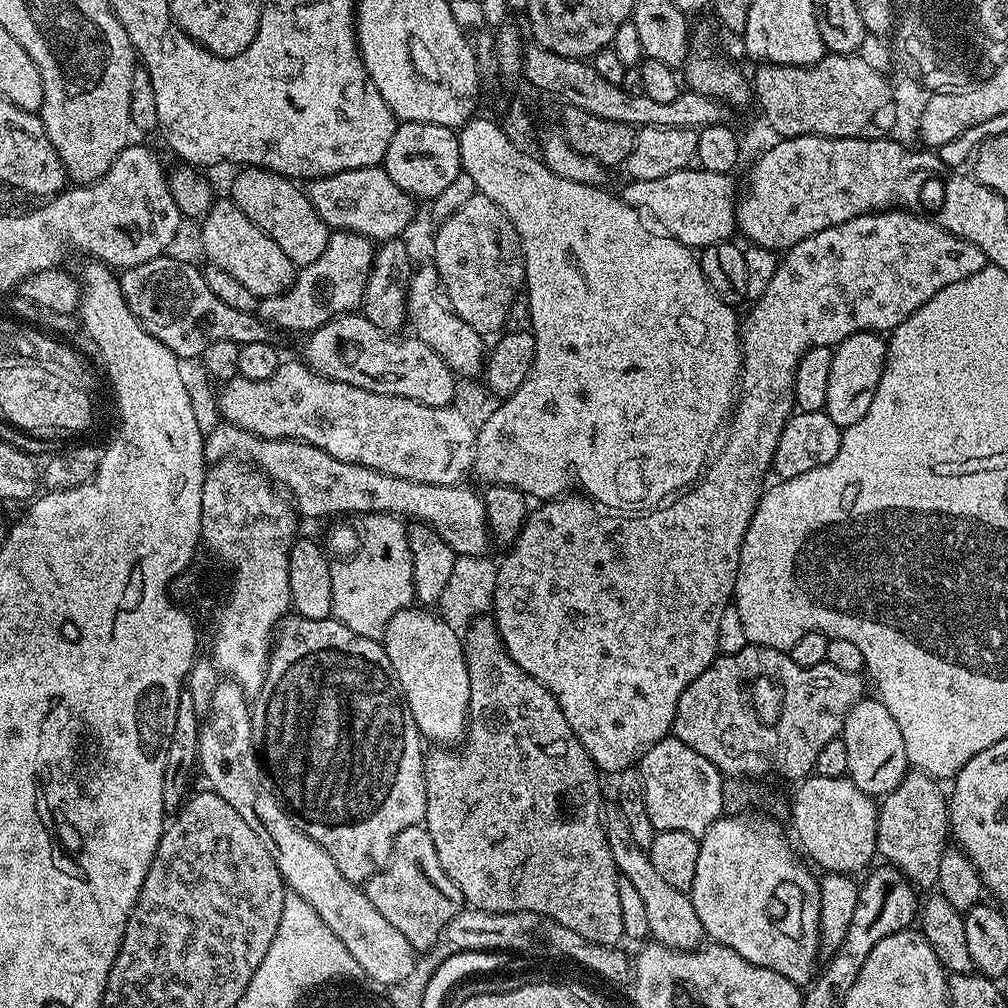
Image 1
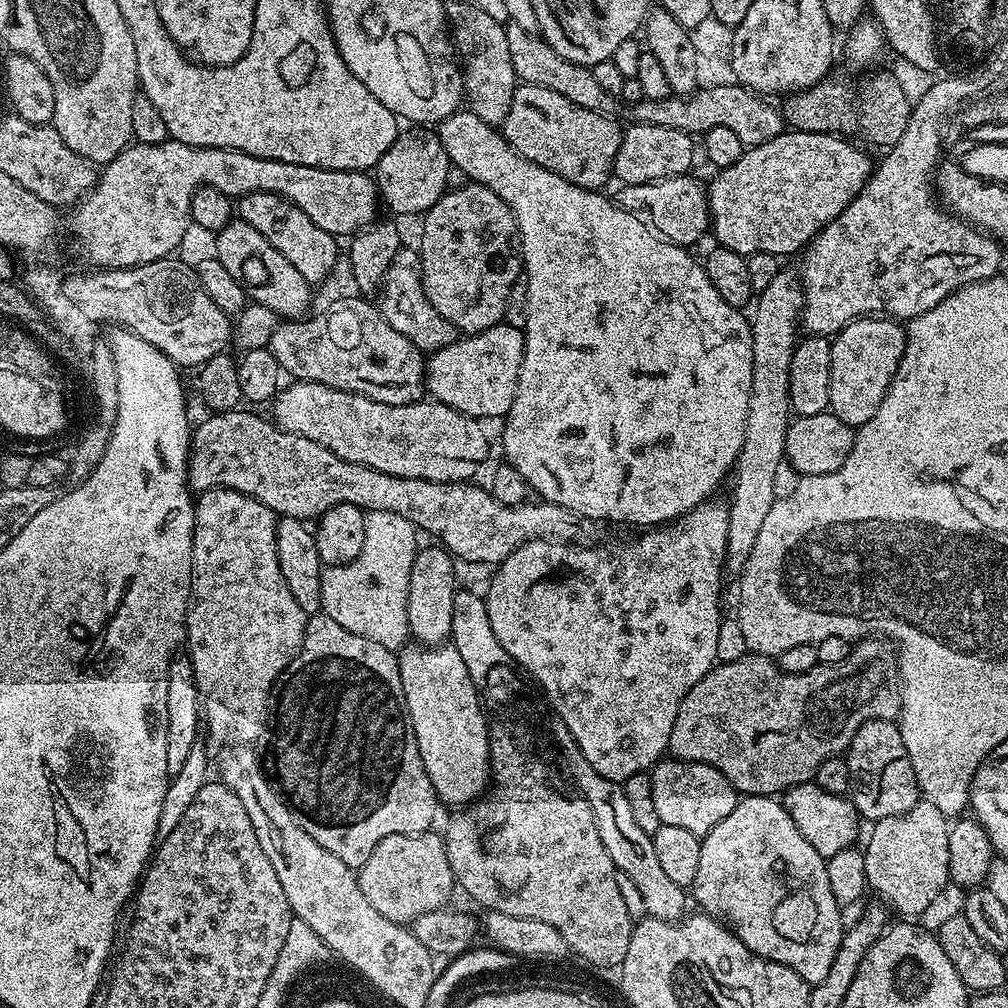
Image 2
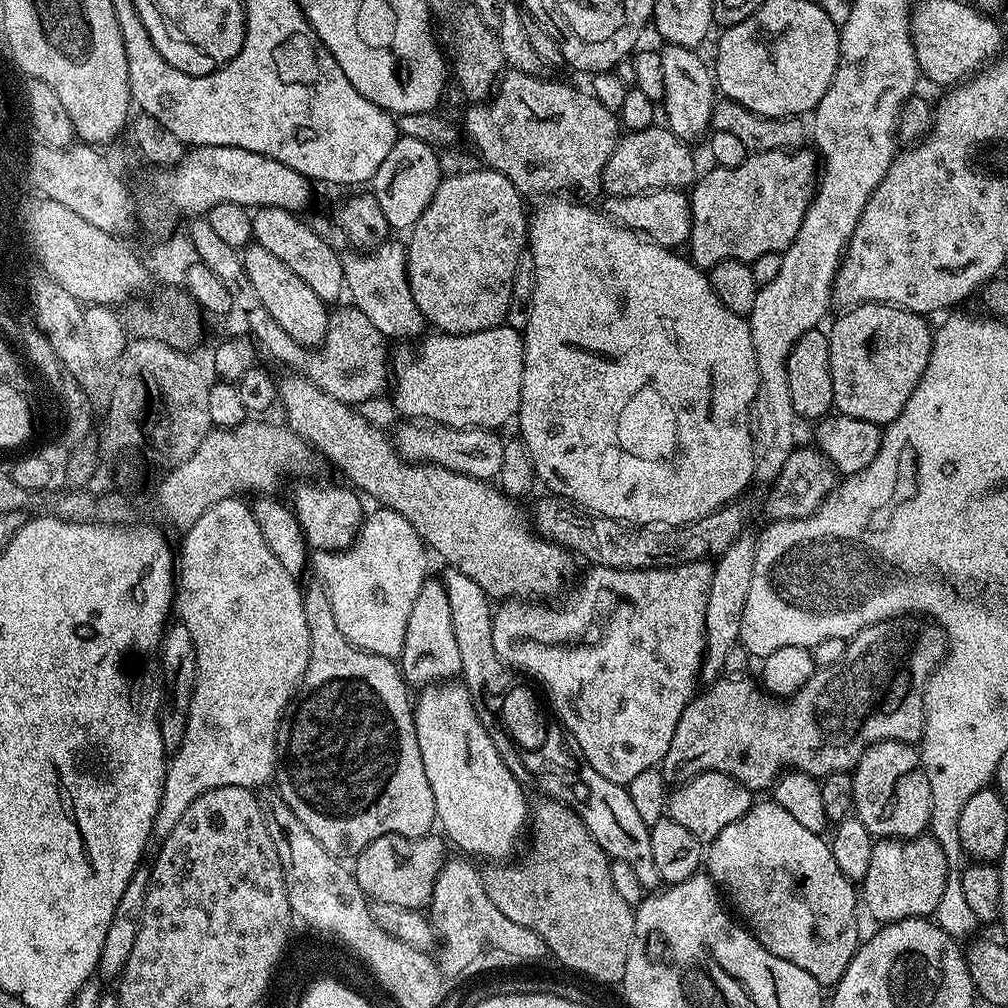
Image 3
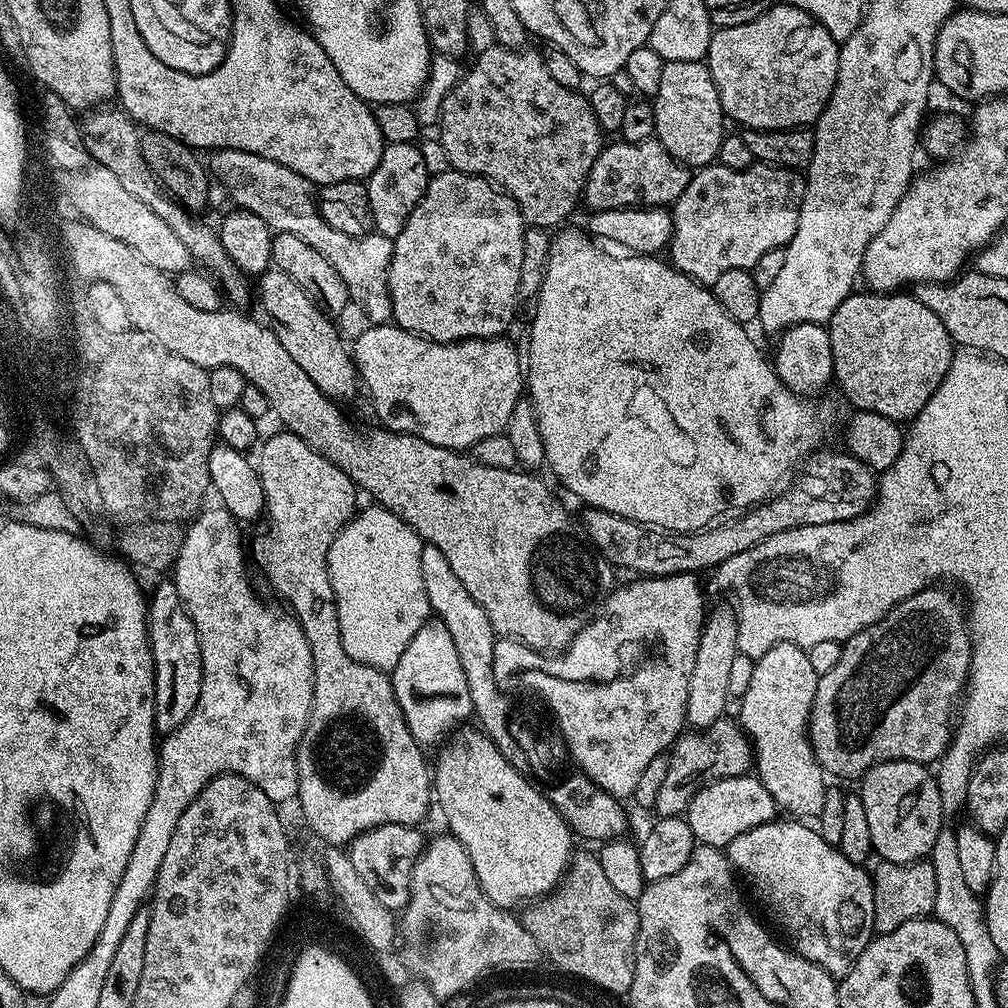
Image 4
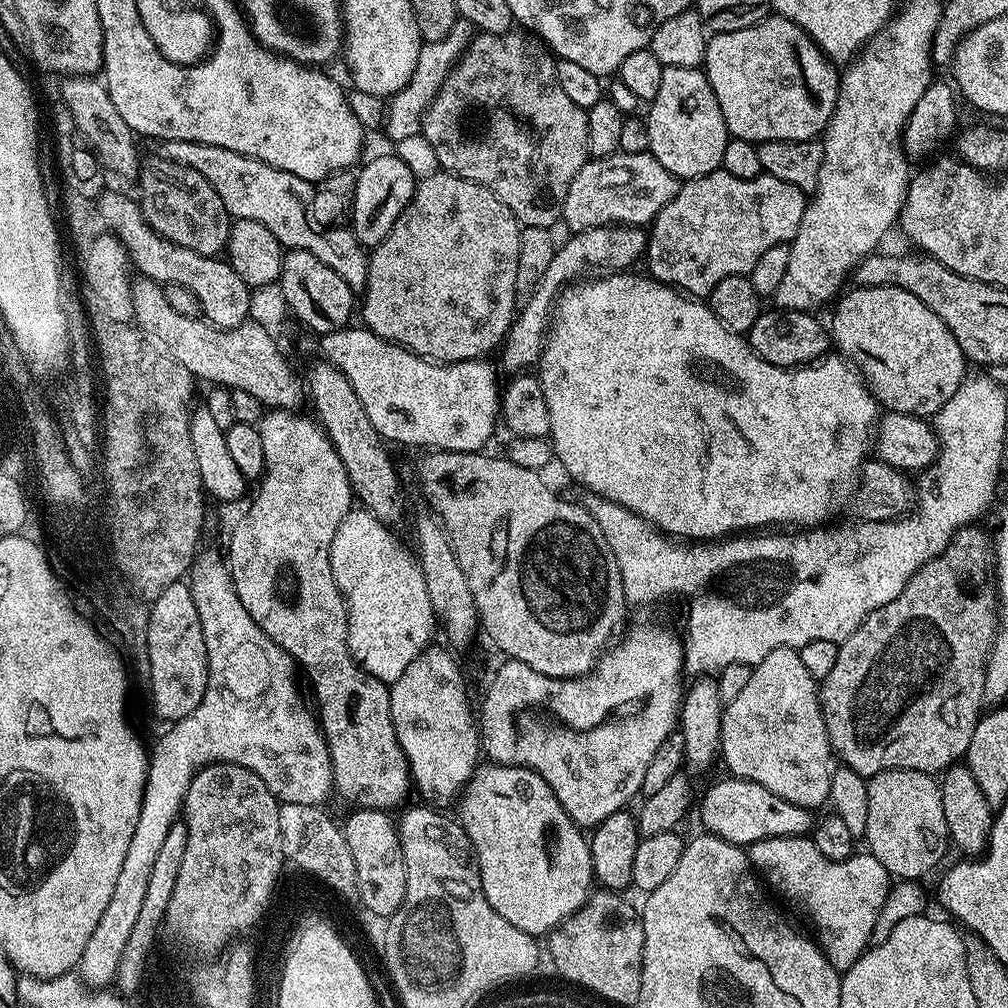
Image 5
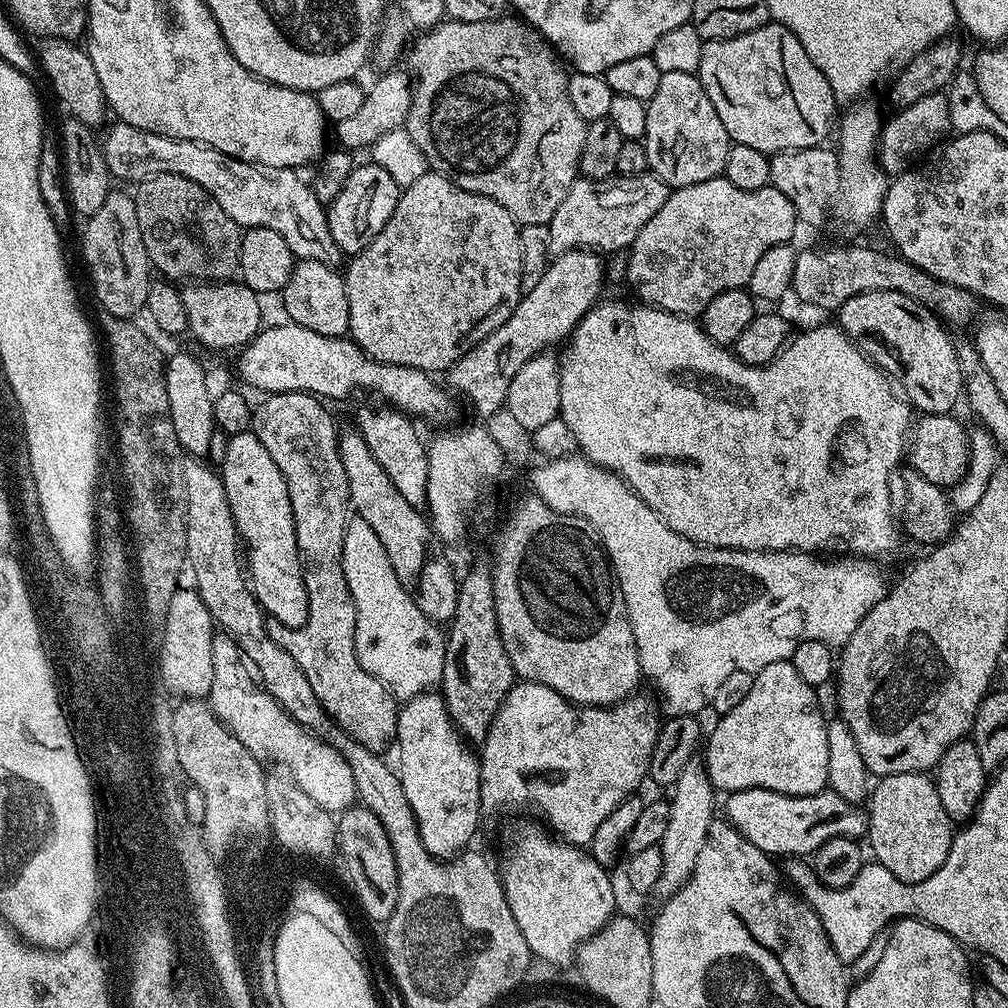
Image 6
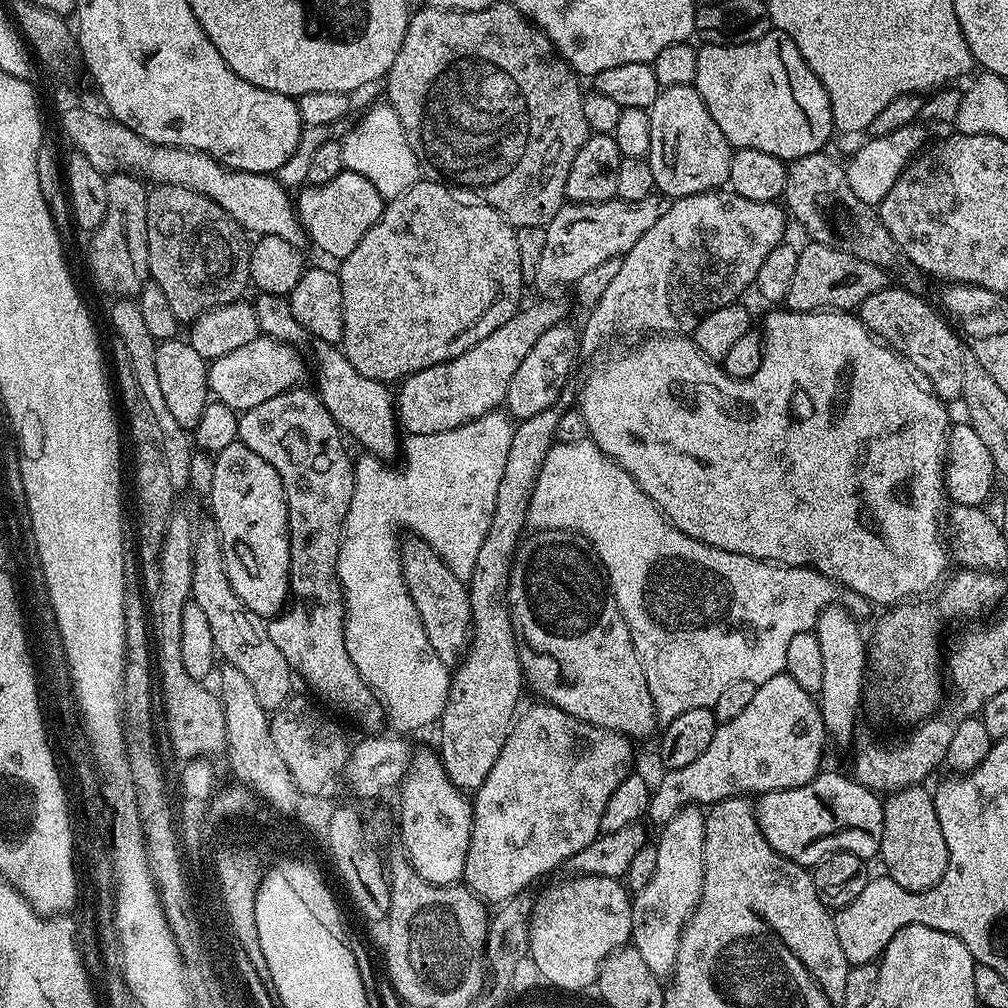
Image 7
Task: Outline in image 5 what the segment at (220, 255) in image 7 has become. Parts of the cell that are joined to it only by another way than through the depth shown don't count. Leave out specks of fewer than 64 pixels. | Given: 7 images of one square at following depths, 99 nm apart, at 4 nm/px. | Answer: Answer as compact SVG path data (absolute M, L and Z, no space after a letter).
M153 154L141 163L138 183L140 209L159 236L202 256L219 257L227 249L232 220L214 186L210 186L198 170Z

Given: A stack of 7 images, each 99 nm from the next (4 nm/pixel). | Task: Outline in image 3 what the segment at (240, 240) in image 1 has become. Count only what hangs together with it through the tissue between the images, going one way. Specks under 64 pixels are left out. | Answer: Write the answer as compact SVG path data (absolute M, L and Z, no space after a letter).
M254 242L243 249L244 273L250 278L250 286L254 286L254 294L258 294L258 302L266 306L266 310L294 338L294 342L304 345L305 348L315 349L324 340L330 319L330 308L325 300L318 298L290 266L286 266L279 258L274 258L270 250L258 246Z

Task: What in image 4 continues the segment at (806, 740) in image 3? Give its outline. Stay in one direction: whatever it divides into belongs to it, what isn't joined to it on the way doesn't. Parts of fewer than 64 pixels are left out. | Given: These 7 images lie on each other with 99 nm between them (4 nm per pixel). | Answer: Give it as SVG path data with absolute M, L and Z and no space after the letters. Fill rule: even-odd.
M944 586L923 588L922 591L916 592L910 598L903 600L898 606L890 609L878 622L863 625L858 634L854 634L848 640L843 641L842 658L838 658L837 664L820 678L818 690L814 694L812 713L808 719L808 737L812 743L812 749L829 777L841 776L844 780L850 779L851 776L860 778L863 777L865 772L869 772L874 765L887 760L909 760L925 766L932 766L947 752L948 745L952 743L954 735L954 709L965 691L968 683L968 671L972 665L972 633L970 631L970 621L966 615L966 608L961 597L959 600L954 593L947 592L947 590L952 591ZM725 718L714 722L714 726L696 731L688 730L681 734L667 753L666 779L658 790L657 817L684 816L694 794L713 780L747 776L754 768L752 741L735 719Z

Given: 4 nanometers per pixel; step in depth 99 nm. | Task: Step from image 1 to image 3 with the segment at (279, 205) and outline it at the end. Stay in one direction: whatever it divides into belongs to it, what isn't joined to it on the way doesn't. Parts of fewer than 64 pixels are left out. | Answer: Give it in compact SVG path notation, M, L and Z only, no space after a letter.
M257 208L252 212L252 238L255 244L270 250L274 258L279 258L318 298L326 302L333 302L346 292L344 271L340 261L341 253L335 252L328 245L329 241L313 230L311 223L301 218L295 212L288 212L285 208Z

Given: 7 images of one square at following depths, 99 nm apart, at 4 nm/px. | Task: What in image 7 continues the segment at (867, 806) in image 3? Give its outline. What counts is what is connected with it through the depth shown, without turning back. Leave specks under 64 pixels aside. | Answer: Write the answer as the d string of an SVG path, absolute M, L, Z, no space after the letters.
M927 787L903 788L891 793L883 801L884 825L879 859L884 859L883 871L898 886L911 892L925 892L933 888L946 874L948 851L946 838L942 838L942 826L938 822L933 793Z

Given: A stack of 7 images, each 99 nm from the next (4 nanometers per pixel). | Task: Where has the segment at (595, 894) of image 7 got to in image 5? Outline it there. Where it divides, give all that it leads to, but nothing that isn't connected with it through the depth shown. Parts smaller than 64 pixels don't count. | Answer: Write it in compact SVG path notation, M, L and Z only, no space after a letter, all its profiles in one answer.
M481 763L464 785L458 797L459 804L458 822L472 843L482 890L490 906L494 906L506 922L518 926L518 930L533 938L544 938L588 903L594 891L589 837L579 824L574 823L570 814L566 814L554 790L550 790L548 783L537 772L515 768L512 764Z

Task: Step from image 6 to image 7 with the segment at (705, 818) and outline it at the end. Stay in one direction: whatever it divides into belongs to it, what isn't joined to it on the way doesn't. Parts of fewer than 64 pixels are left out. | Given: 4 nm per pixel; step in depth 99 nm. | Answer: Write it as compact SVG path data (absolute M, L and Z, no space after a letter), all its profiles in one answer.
M689 806L676 812L674 818L659 829L660 841L654 844L658 850L654 875L640 892L632 896L631 947L642 954L646 966L650 966L655 976L661 978L671 977L684 926L700 902L706 854L705 815L703 807Z

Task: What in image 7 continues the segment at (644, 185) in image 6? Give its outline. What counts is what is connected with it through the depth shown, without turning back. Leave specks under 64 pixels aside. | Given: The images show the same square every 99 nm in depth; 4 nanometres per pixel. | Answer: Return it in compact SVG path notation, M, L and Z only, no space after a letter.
M655 195L642 198L638 202L629 200L607 200L601 204L573 204L566 202L554 214L554 218L544 228L546 247L538 262L538 274L534 287L540 294L556 294L560 284L576 284L583 276L591 274L595 268L603 266L607 260L622 258L658 222L662 204Z

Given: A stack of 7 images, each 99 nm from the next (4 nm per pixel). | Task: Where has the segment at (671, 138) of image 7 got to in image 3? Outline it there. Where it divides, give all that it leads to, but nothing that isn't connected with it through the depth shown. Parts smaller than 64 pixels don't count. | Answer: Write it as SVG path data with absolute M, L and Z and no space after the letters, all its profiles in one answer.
M664 44L659 49L662 58L662 71L666 81L666 94L662 101L662 116L666 126L679 140L693 142L712 127L712 111L718 103L718 89L714 83L714 72L699 55L699 51L686 46Z

